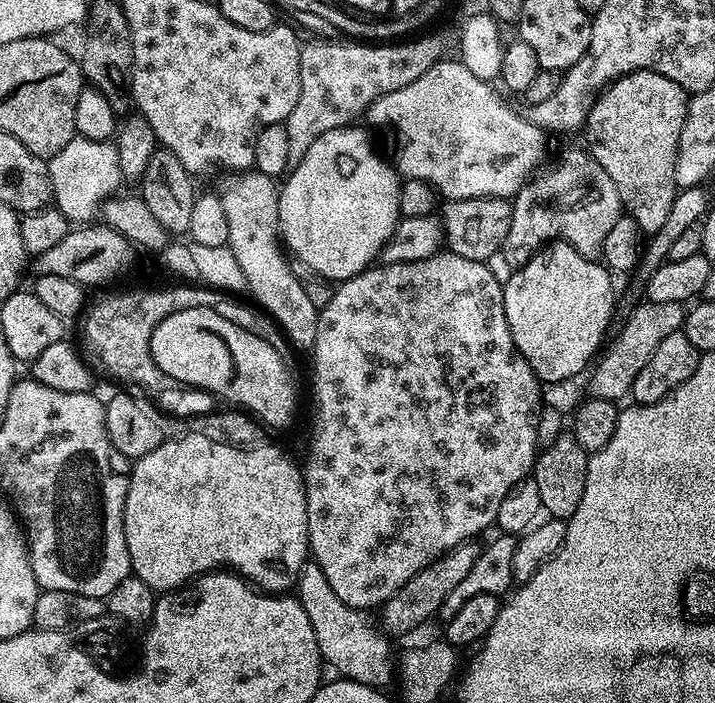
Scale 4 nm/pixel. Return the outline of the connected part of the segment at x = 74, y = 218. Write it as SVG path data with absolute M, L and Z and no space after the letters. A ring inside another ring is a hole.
M77 135L75 140L66 142L58 154L47 161L46 171L52 183L52 200L55 207L69 222L88 222L99 211L100 205L117 191L122 184L118 170L118 150L115 143L103 140L88 140Z

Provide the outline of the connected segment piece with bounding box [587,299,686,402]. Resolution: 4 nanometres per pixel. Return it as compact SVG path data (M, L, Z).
M645 299L643 303L625 318L620 333L612 341L611 339L607 341L602 355L591 365L587 373L587 376L589 375L587 392L589 397L623 401L623 396L627 397L631 393L634 378L638 378L650 354L654 354L658 342L662 342L662 338L667 338L670 334L683 329L685 305L678 302L654 302L649 299Z

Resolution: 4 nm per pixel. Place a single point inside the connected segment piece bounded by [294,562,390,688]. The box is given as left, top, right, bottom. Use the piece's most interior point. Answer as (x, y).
(346, 641)

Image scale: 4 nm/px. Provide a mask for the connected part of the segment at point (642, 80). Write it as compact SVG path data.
M631 72L601 92L582 129L588 139L587 151L614 182L623 211L634 217L646 234L657 232L674 206L678 191L674 166L689 99L678 82L670 82L662 74Z

